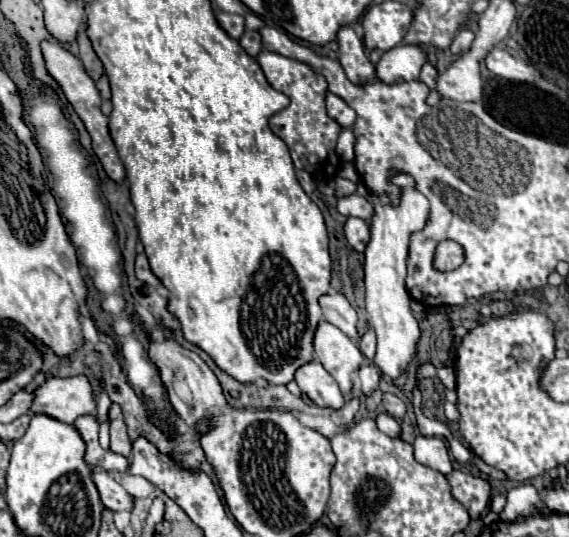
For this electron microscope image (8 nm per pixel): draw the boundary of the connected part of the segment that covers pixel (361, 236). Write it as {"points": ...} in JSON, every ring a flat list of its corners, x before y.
{"points":[[348,217,346,219,346,225,344,225,344,235,346,235,348,243,356,251,364,251,366,249,366,243,370,239,368,223,364,219,358,219,358,217]]}

